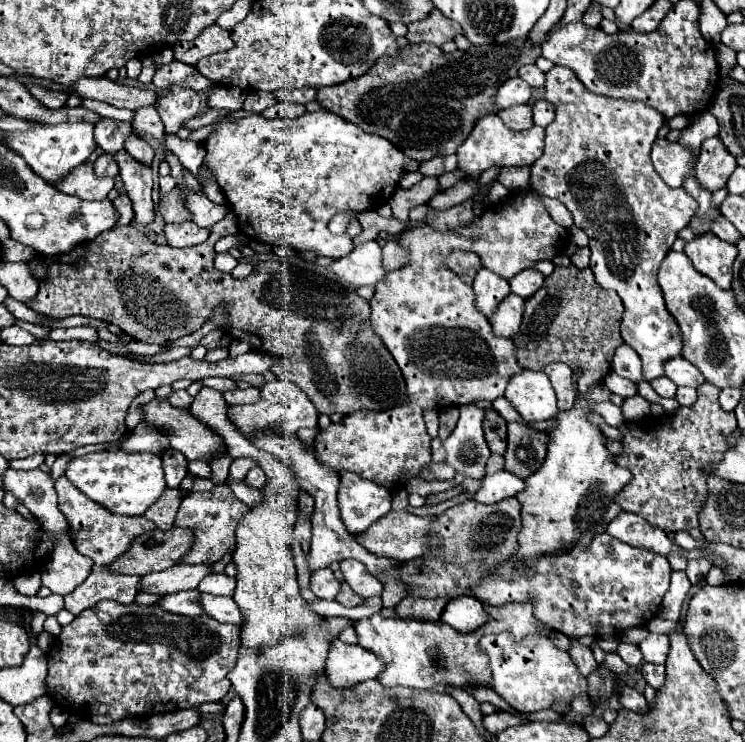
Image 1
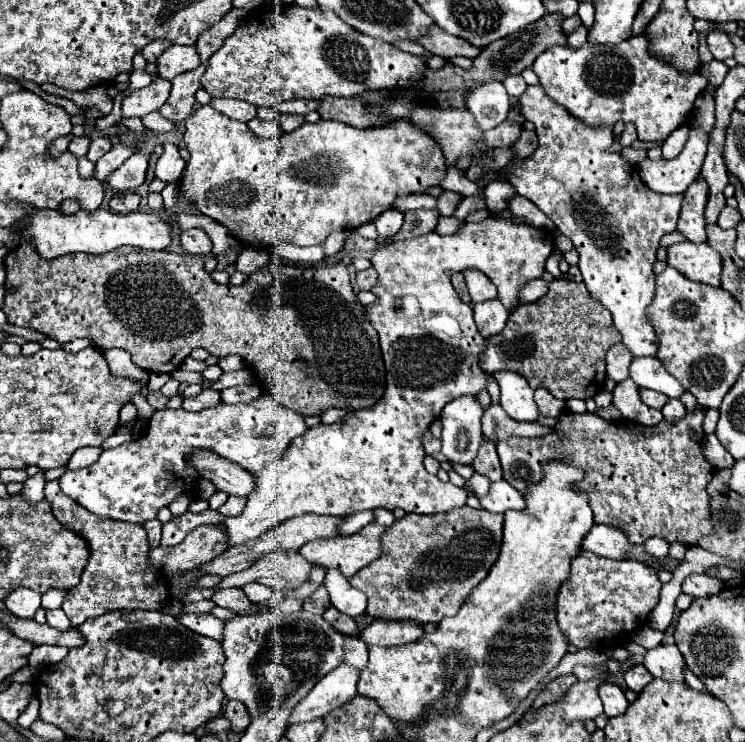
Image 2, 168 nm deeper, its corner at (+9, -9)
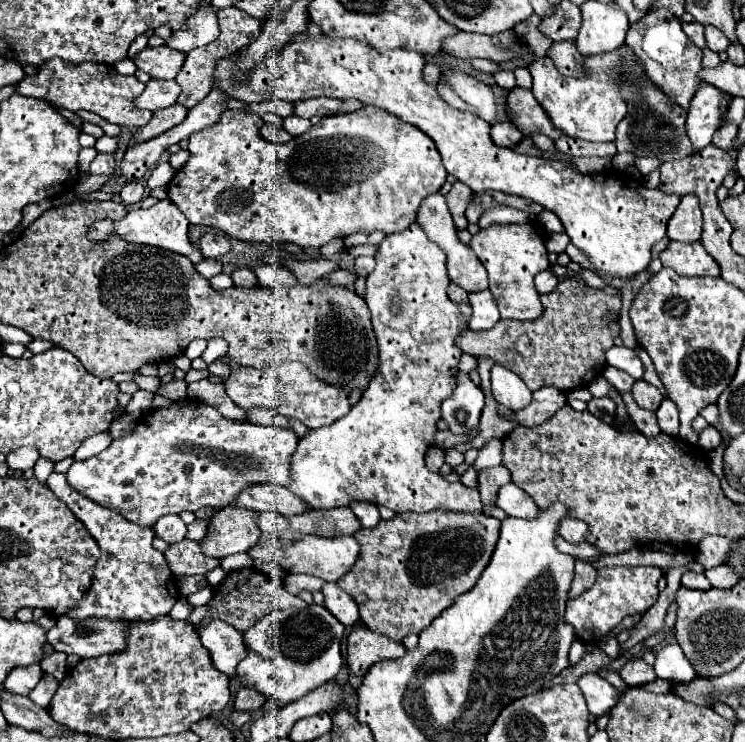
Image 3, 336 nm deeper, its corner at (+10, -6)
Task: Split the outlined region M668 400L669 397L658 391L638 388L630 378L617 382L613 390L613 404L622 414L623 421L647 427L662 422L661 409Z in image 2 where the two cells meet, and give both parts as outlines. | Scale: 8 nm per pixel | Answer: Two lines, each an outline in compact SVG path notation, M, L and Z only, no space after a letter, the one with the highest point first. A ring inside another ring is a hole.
M630 378L617 382L613 390L613 404L622 414L623 421L631 424L652 427L663 420L661 410L642 403L638 385Z
M639 388L639 394L642 403L645 403L645 405L652 409L661 410L669 400L669 397L666 395L658 393L658 391L651 391L651 389Z

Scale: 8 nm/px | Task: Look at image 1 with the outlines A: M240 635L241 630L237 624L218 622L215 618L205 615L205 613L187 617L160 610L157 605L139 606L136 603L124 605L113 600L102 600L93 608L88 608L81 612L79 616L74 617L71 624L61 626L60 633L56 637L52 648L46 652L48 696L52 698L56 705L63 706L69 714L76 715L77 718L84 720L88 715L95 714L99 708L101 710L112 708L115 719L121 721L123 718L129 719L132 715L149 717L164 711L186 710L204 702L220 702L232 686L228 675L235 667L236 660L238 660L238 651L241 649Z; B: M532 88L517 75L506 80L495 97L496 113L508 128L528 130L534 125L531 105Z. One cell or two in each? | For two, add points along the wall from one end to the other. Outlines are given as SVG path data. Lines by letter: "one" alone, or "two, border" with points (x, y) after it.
A: one
B: two, border (530, 103), (515, 104), (496, 111)

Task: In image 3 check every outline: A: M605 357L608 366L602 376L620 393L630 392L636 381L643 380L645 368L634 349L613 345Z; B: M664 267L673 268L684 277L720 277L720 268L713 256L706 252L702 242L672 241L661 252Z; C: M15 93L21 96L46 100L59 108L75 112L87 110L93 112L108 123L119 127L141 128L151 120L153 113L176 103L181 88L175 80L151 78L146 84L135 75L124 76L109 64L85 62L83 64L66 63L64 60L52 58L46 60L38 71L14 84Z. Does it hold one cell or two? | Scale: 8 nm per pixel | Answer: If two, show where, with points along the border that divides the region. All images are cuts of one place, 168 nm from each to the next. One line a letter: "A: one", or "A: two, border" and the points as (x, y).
A: two, border (608, 365), (617, 367), (636, 380)
B: one
C: two, border (145, 84), (132, 100), (132, 103), (136, 107), (147, 109), (152, 113)

